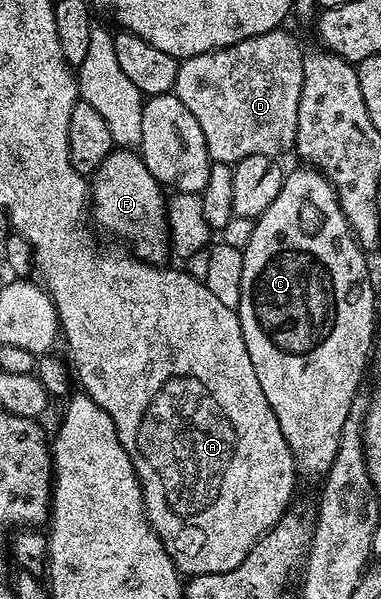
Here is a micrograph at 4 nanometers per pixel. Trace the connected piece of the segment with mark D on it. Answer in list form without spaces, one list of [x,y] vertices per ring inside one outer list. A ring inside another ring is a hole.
[[[284,27],[271,30],[267,34],[255,34],[255,38],[247,38],[238,44],[232,44],[226,48],[215,48],[212,52],[204,52],[198,56],[188,56],[180,61],[177,66],[177,87],[175,94],[195,114],[195,122],[199,122],[199,127],[203,130],[203,138],[207,138],[207,150],[209,159],[213,162],[235,165],[243,158],[251,158],[251,154],[263,154],[274,158],[280,157],[280,152],[285,152],[294,147],[297,142],[297,123],[299,122],[299,94],[303,89],[304,60],[303,49],[297,45],[297,40],[291,33],[285,32]]]

